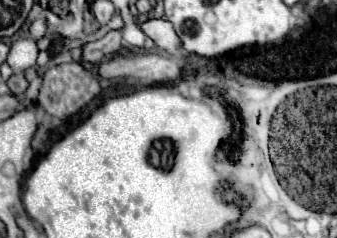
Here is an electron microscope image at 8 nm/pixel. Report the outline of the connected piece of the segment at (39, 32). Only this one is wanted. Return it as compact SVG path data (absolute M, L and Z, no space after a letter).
M37 18L29 26L29 32L31 32L31 40L41 40L47 34L47 22L45 22L45 18Z

